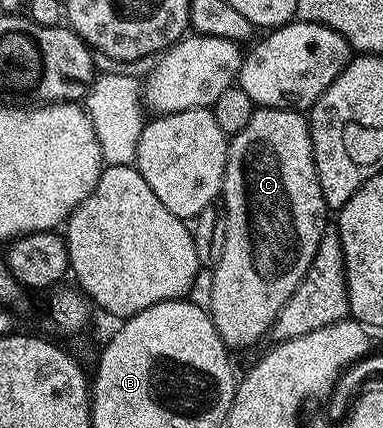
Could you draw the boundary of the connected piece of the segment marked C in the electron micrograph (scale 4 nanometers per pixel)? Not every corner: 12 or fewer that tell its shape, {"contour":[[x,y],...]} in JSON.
{"contour":[[307,116],[229,140],[210,320],[250,347],[300,285],[328,208]]}

